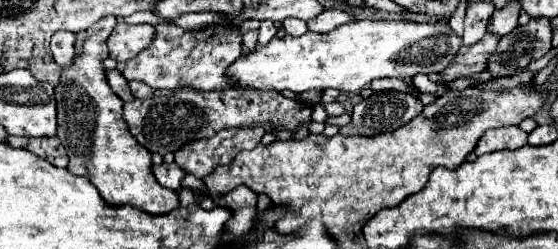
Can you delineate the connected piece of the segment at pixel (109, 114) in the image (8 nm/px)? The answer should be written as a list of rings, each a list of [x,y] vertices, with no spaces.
[[[102,17],[90,29],[76,33],[76,57],[72,59],[72,65],[62,69],[54,93],[58,107],[58,139],[68,149],[68,171],[74,175],[86,175],[106,203],[130,203],[136,209],[160,215],[178,207],[178,193],[156,183],[152,155],[132,137],[122,115],[124,103],[112,93],[106,81],[102,61],[108,57],[106,39],[114,27],[116,17]]]

